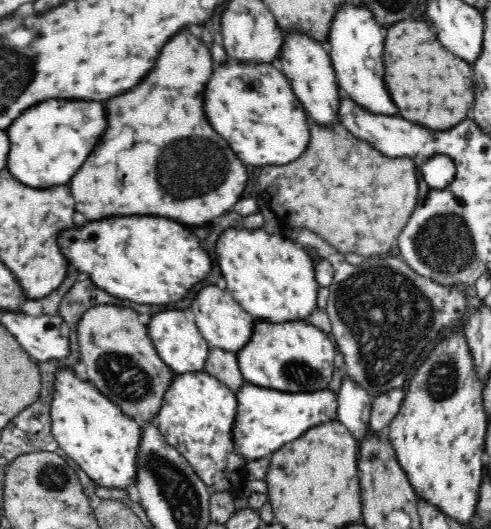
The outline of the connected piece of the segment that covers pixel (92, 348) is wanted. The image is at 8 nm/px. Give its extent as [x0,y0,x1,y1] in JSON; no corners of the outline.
[77,306,176,422]

